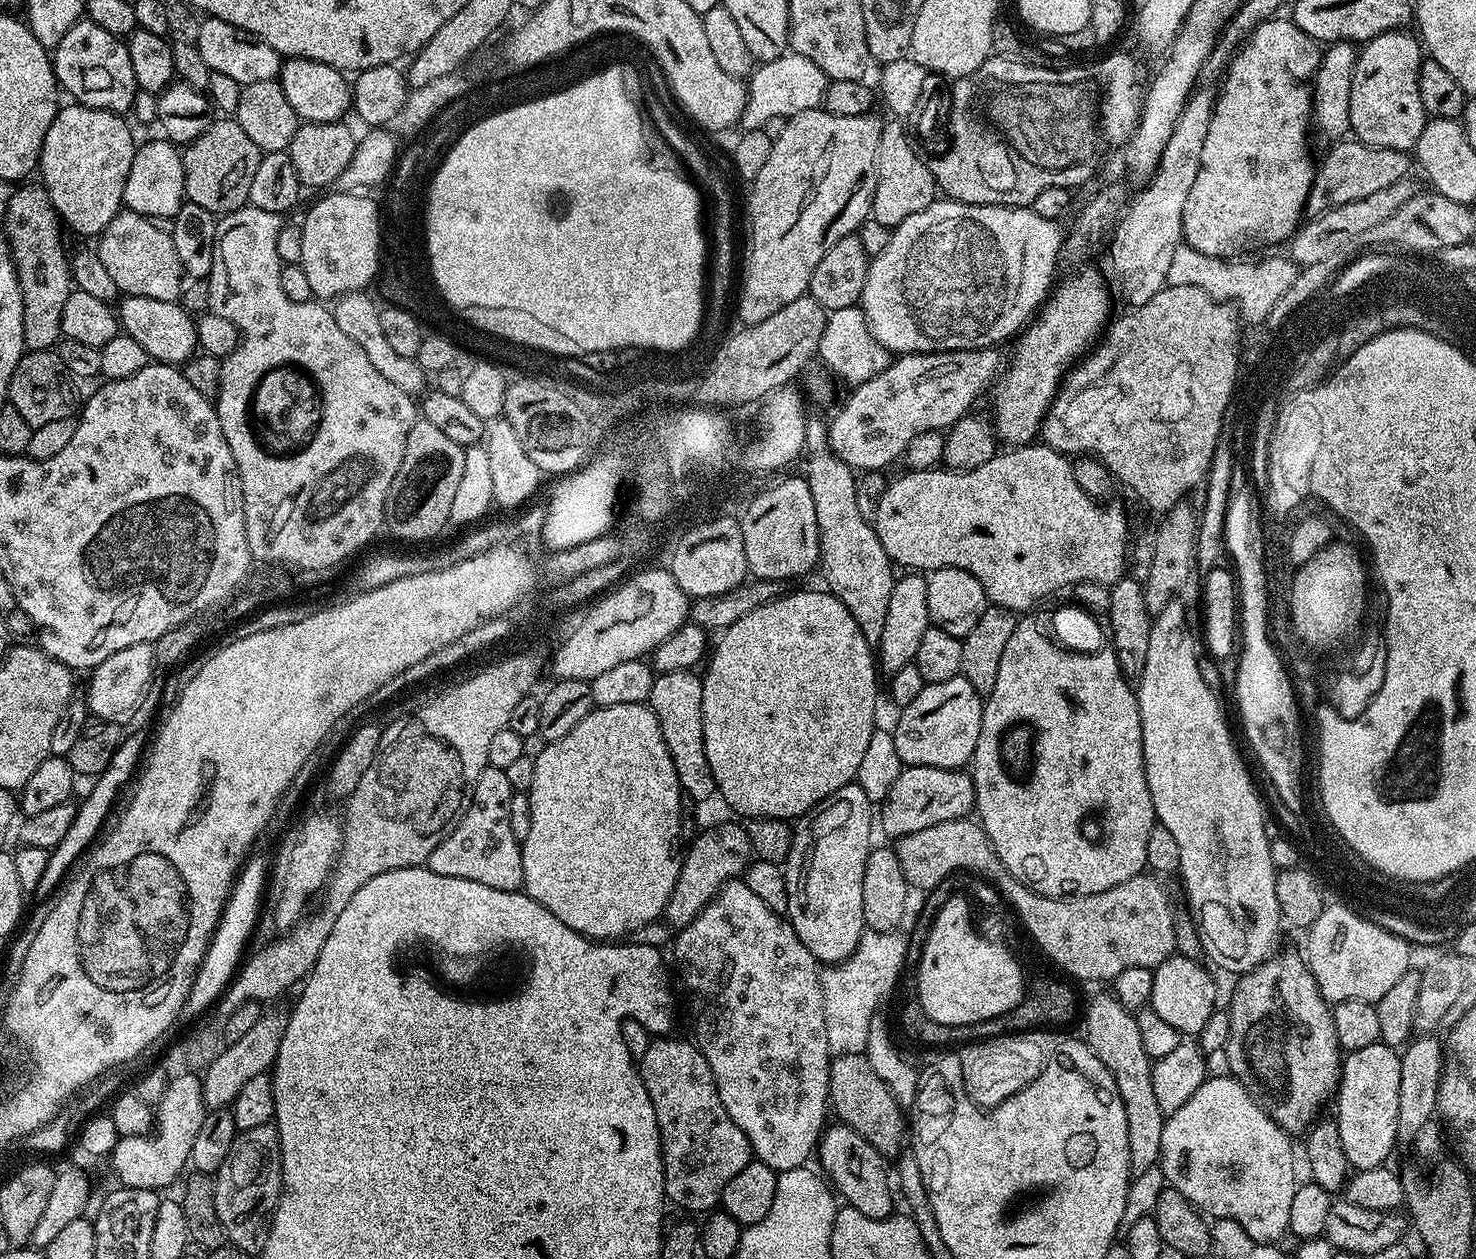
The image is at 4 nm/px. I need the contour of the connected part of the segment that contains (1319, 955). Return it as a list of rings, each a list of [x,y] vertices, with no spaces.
[[[1325,906],[1306,935],[1306,963],[1329,1005],[1346,1002],[1350,998],[1376,1004],[1382,994],[1388,993],[1394,982],[1410,970],[1411,964],[1408,963],[1412,960],[1413,949],[1408,941],[1387,932],[1359,911],[1345,912],[1344,908],[1329,909]]]

